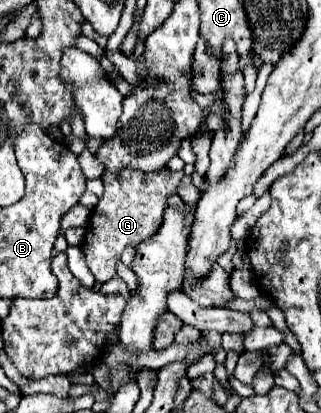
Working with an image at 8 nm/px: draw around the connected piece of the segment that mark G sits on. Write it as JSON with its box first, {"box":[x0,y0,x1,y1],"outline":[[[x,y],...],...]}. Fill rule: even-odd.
{"box":[83,168,183,284],"outline":[[[169,168],[149,174],[139,170],[121,170],[117,174],[103,174],[101,178],[105,184],[105,194],[91,210],[91,218],[85,228],[83,254],[95,280],[105,284],[117,276],[117,262],[121,260],[121,252],[127,246],[137,248],[159,230],[167,208],[167,198],[177,192],[183,172],[173,172]]]}

